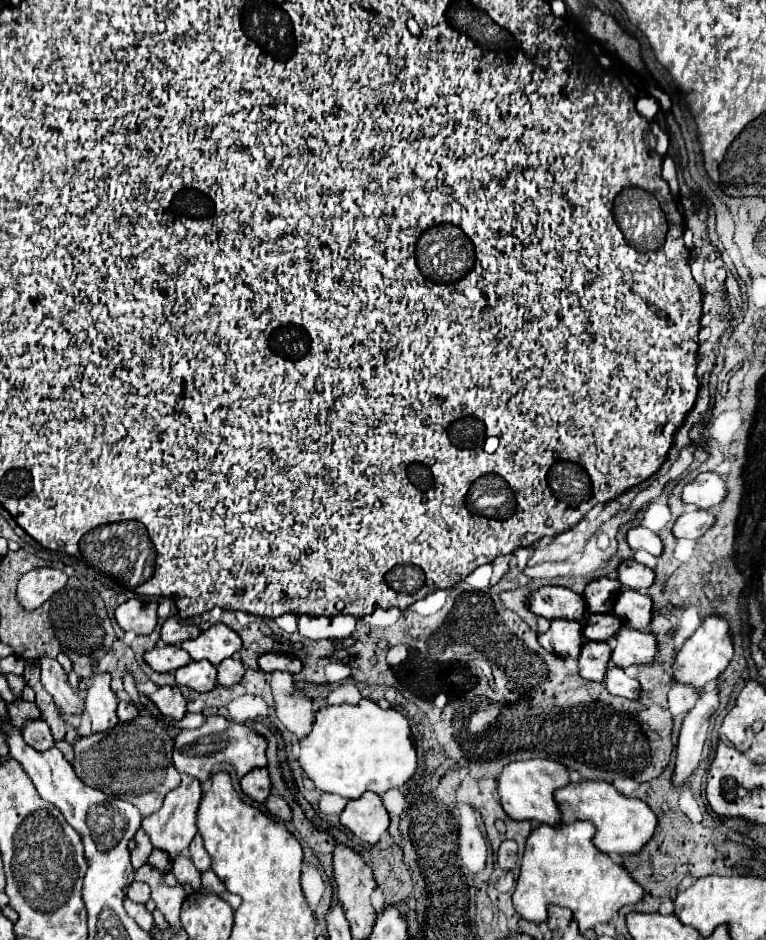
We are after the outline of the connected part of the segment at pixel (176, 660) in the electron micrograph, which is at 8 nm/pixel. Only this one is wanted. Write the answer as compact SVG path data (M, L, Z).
M157 646L153 650L147 650L143 654L143 660L151 670L155 672L171 672L181 666L187 666L191 662L191 656L181 648L181 646Z

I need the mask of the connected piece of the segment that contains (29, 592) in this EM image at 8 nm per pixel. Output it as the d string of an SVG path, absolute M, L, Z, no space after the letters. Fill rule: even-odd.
M35 568L23 574L17 585L17 600L25 610L35 610L67 584L67 574L57 568Z

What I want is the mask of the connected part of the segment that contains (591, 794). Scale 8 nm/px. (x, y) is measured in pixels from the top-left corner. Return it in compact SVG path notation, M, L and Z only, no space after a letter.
M581 780L569 782L555 792L555 800L563 822L589 820L595 826L593 844L605 854L635 854L655 832L655 814L651 808L637 798L627 798L615 790L613 784L603 780Z

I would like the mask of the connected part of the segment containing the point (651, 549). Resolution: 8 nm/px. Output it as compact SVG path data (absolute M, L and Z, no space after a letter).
M643 526L631 528L625 536L627 536L625 540L627 540L631 550L647 550L653 556L659 556L663 552L663 544L661 544L659 536L655 532L651 532L651 530L643 528Z

